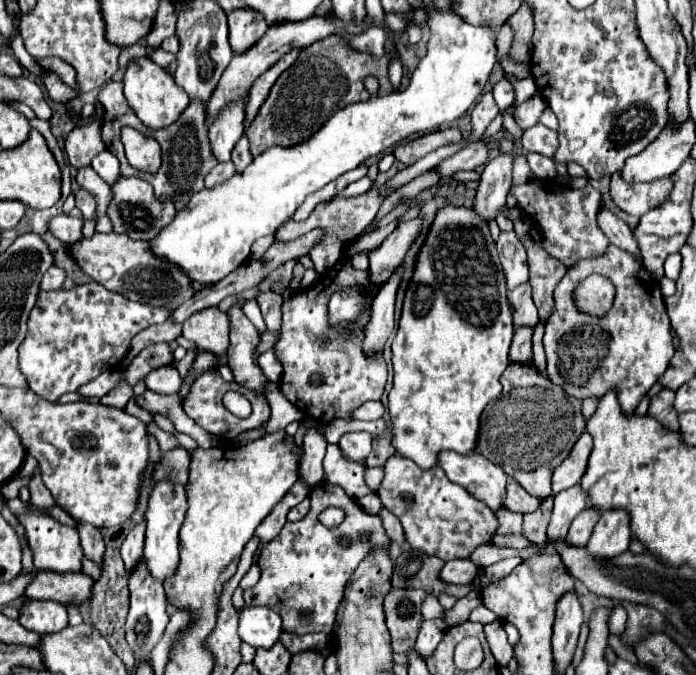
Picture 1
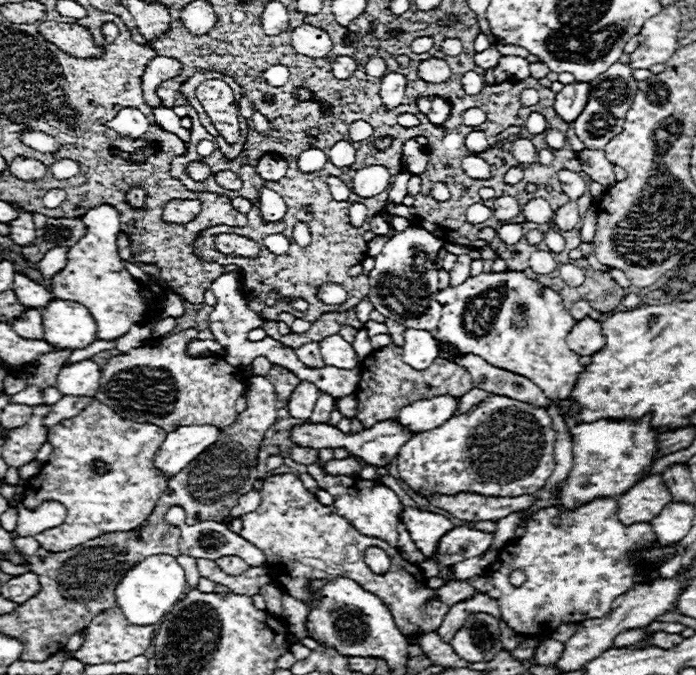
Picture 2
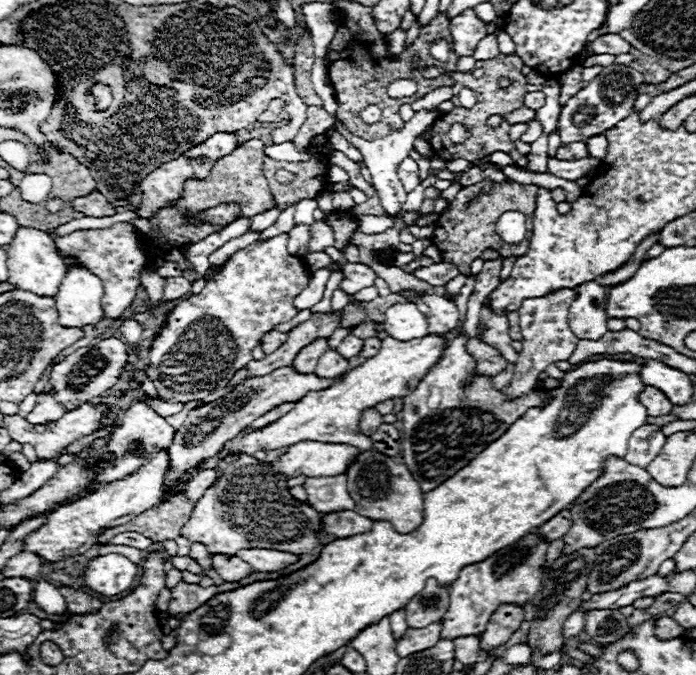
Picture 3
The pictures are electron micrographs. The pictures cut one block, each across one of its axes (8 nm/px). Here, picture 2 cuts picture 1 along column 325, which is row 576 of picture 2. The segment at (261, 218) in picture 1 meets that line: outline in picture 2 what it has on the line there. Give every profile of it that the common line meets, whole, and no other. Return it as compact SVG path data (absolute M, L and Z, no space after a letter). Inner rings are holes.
M158 554L150 556L148 560L142 560L124 574L116 588L116 604L132 624L148 626L156 624L172 608L172 604L176 604L186 594L186 590L188 584L184 568L176 562L174 556Z

